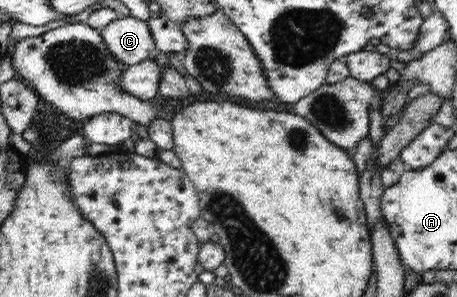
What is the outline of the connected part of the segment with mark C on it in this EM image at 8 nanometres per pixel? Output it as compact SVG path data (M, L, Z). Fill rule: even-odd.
M134 16L119 17L117 20L111 21L100 30L100 36L102 36L102 42L104 42L104 46L108 48L108 52L112 54L112 57L126 66L148 60L148 55L153 50L157 51L152 34L150 34L150 28L148 28L148 22L139 20Z

